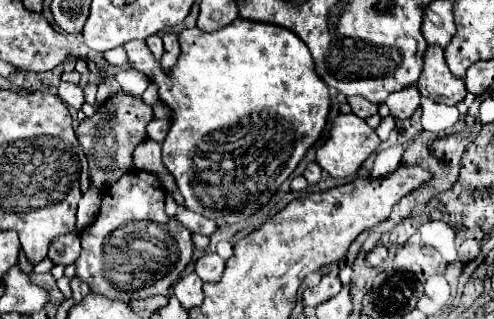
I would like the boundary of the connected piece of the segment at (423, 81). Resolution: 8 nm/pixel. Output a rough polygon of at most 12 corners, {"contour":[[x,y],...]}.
{"contour":[[427,46],[415,84],[421,96],[449,106],[465,98],[441,46]]}

